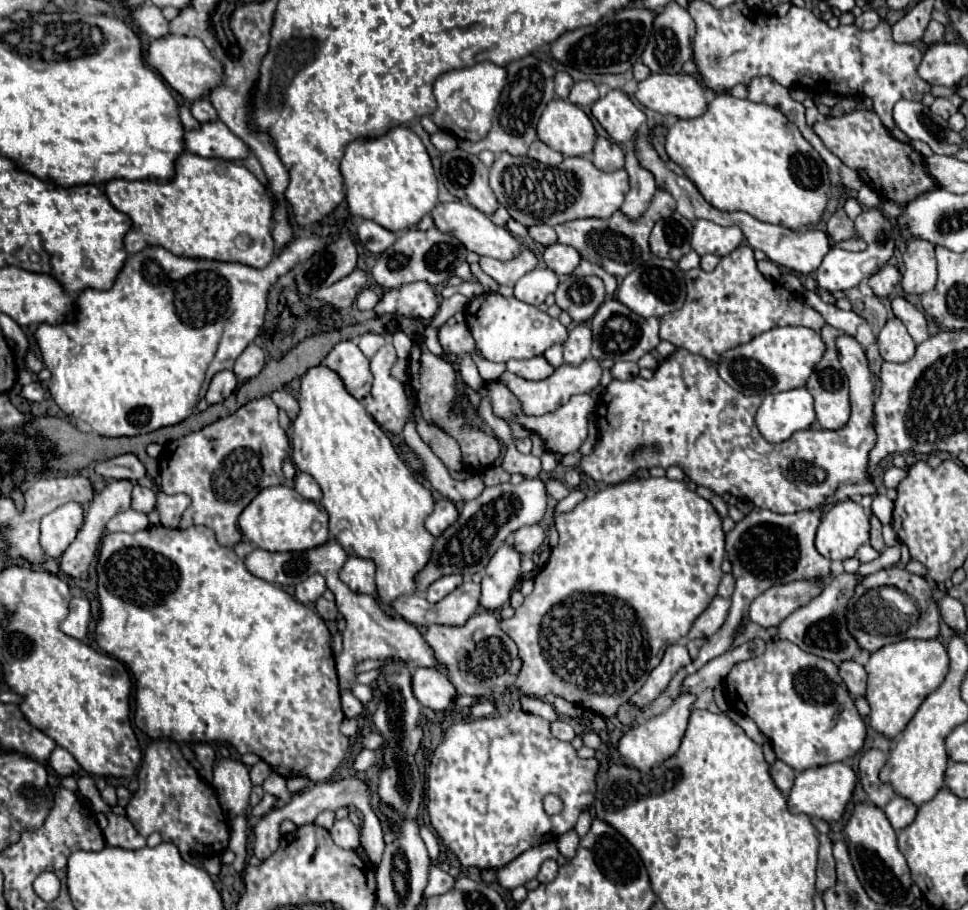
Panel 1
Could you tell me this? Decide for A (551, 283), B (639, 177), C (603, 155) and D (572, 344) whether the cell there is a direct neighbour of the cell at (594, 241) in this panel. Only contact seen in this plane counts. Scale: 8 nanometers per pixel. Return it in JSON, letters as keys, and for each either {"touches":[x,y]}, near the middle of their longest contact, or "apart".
{"A":"apart","B":{"touches":[643,211]},"C":"apart","D":"apart"}

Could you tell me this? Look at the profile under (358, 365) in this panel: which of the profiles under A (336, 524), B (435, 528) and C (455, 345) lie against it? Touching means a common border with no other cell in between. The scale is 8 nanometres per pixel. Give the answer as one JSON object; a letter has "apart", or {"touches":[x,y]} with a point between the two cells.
{"A":{"touches":[342,381]},"B":"apart","C":"apart"}

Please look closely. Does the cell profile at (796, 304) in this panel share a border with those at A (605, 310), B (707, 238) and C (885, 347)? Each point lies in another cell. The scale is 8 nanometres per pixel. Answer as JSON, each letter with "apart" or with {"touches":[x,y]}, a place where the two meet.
{"A":{"touches":[659,329]},"B":{"touches":[732,250]},"C":"apart"}

